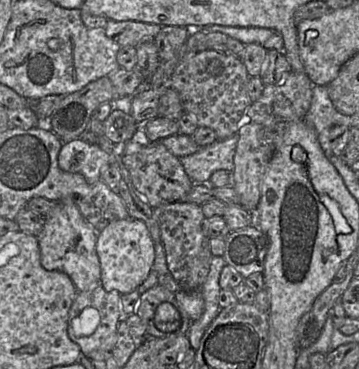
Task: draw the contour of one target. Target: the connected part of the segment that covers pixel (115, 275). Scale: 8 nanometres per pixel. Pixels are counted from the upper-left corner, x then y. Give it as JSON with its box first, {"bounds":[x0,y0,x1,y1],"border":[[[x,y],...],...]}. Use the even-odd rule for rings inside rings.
{"bounds":[96,217,155,295],"border":[[[128,217],[110,222],[98,232],[96,251],[101,266],[100,283],[106,291],[118,291],[121,295],[136,290],[148,277],[155,260],[155,242],[153,241],[146,224],[139,220]]]}

